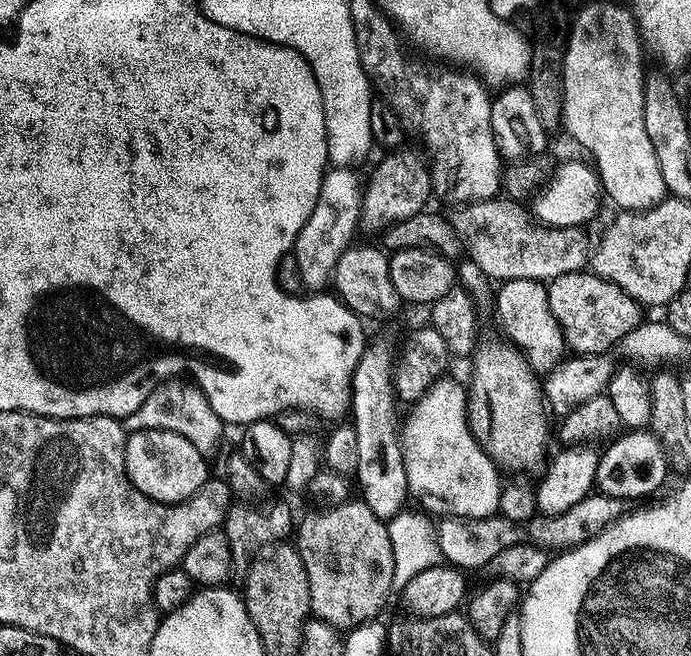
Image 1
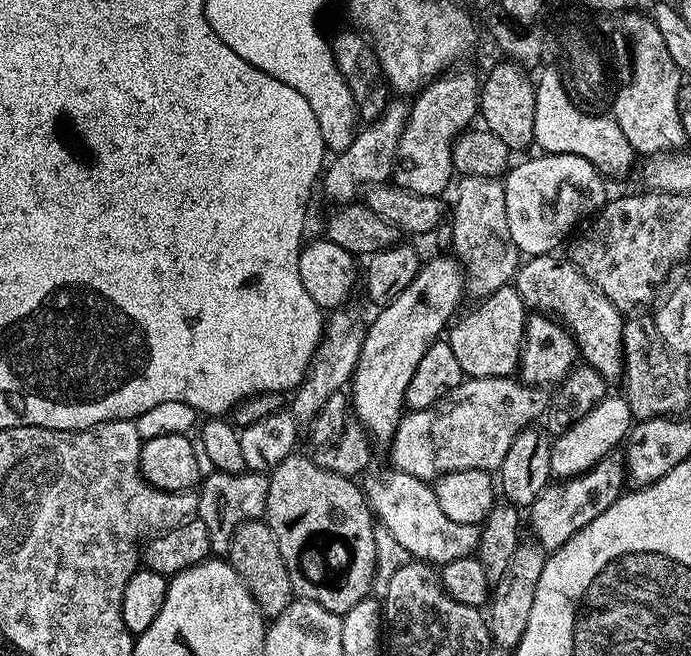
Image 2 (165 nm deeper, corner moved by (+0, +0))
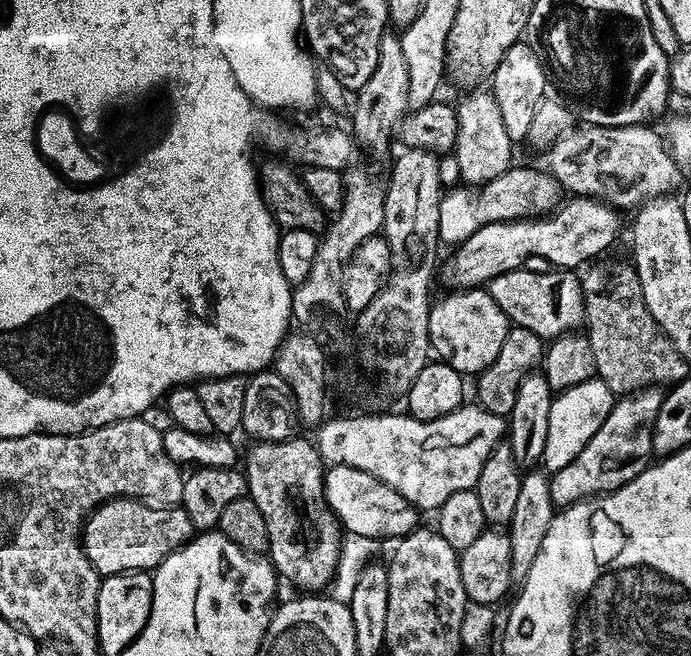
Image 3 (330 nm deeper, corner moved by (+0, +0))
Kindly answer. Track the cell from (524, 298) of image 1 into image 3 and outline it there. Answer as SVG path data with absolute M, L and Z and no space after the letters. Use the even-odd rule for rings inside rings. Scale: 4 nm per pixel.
M483 287L452 290L447 294L428 309L432 351L443 363L454 366L462 374L485 372L494 358L498 358L502 342L506 342L510 321Z

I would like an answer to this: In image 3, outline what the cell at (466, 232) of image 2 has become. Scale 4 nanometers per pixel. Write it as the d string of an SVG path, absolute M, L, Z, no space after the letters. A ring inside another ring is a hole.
M472 90L456 109L456 146L454 155L461 170L461 181L468 186L488 184L513 167L512 148L514 141L506 134L506 126L502 126L502 113L498 110L498 102L491 91Z

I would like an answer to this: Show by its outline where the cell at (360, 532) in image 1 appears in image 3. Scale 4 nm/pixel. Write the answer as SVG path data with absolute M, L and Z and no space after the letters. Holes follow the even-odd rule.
M311 439L253 443L242 463L246 495L266 518L267 555L281 577L308 594L320 594L338 570L342 529L324 497L326 465Z

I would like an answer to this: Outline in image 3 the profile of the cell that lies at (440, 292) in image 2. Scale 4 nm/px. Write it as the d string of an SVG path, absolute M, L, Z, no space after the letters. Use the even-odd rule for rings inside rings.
M576 196L563 201L543 218L502 220L482 226L453 251L442 276L452 290L479 288L515 268L525 267L528 260L545 260L556 270L576 270L579 264L595 261L620 232L621 213L604 201L590 196ZM568 200L568 201L567 201ZM596 256L596 257L595 257ZM588 260L588 261L587 261Z

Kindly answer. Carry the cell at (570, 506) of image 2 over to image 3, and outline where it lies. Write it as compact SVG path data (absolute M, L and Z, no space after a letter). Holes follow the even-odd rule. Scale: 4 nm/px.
M659 387L644 388L640 392L621 395L613 403L606 422L602 422L598 434L590 438L582 454L578 454L578 458L574 458L570 466L562 466L562 470L551 473L550 498L556 503L557 509L563 510L580 500L618 490L649 467L654 456L654 422L664 398L665 393Z

